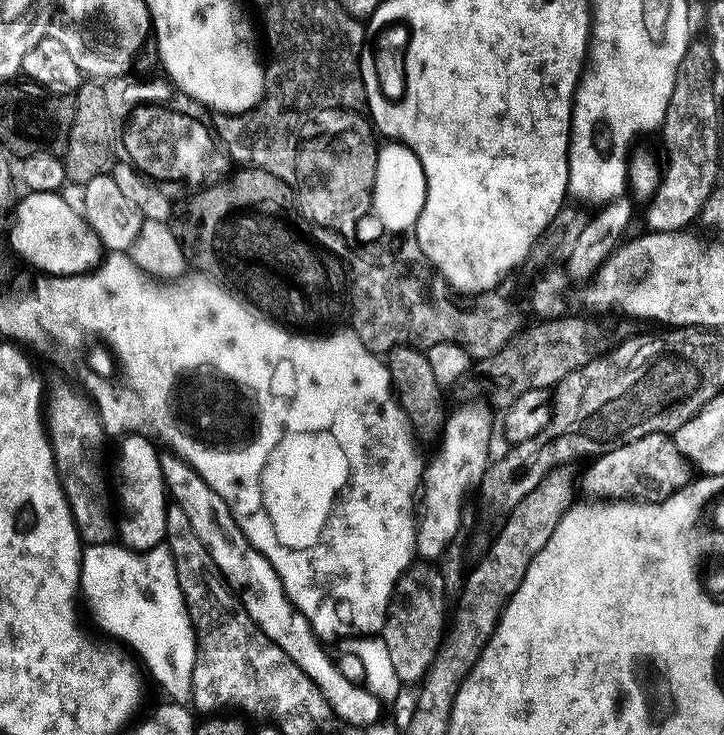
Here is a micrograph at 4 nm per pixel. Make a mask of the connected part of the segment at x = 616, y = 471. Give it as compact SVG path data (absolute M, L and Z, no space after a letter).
M663 432L648 433L646 438L638 438L638 442L630 442L626 446L618 446L609 452L601 452L595 458L597 460L585 470L584 477L581 480L579 477L578 484L582 490L590 490L590 498L596 502L608 502L608 494L620 494L620 492L622 492L622 501L624 501L624 494L626 494L626 501L630 501L630 492L637 498L663 498L687 489L690 483L690 477L688 477L690 468L687 461L676 449L676 443L672 441L671 435Z

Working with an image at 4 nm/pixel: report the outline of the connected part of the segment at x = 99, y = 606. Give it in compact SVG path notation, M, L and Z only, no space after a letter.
M119 542L89 544L80 558L80 587L88 598L101 626L112 636L125 640L144 659L148 672L160 683L169 701L187 705L192 699L192 675L196 661L196 632L188 617L188 611L178 586L178 574L174 570L174 558L167 546L152 548L148 552L133 552Z

